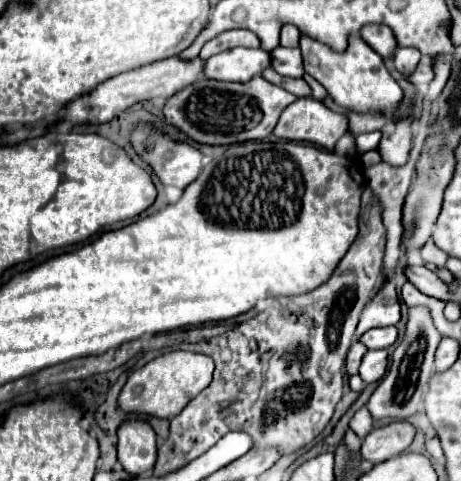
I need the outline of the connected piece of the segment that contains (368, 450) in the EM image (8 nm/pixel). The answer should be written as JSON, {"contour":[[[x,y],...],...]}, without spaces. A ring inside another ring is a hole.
{"contour":[[[390,421],[382,427],[376,427],[366,435],[362,445],[362,457],[370,463],[386,461],[394,455],[400,455],[414,441],[416,427],[410,421]]]}

